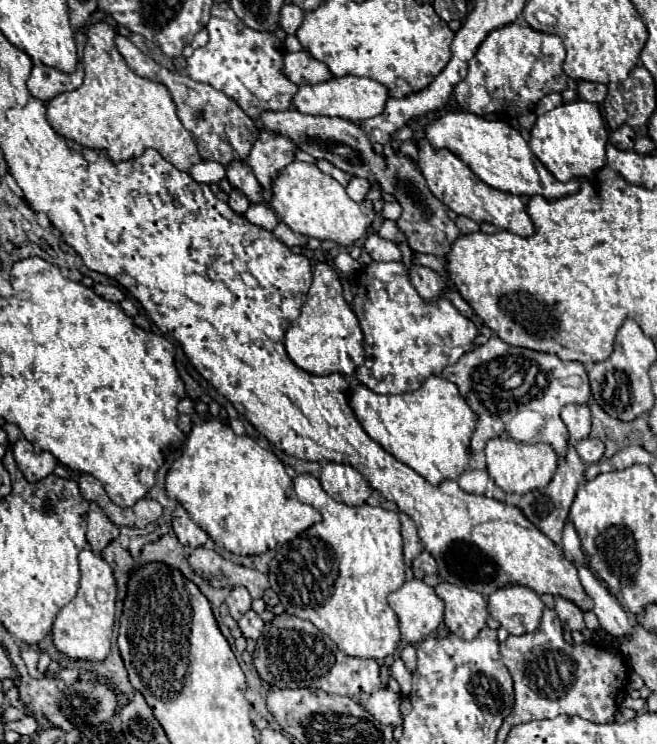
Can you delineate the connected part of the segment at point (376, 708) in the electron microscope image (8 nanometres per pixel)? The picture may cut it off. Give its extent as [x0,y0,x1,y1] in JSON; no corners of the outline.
[365,689,403,727]

